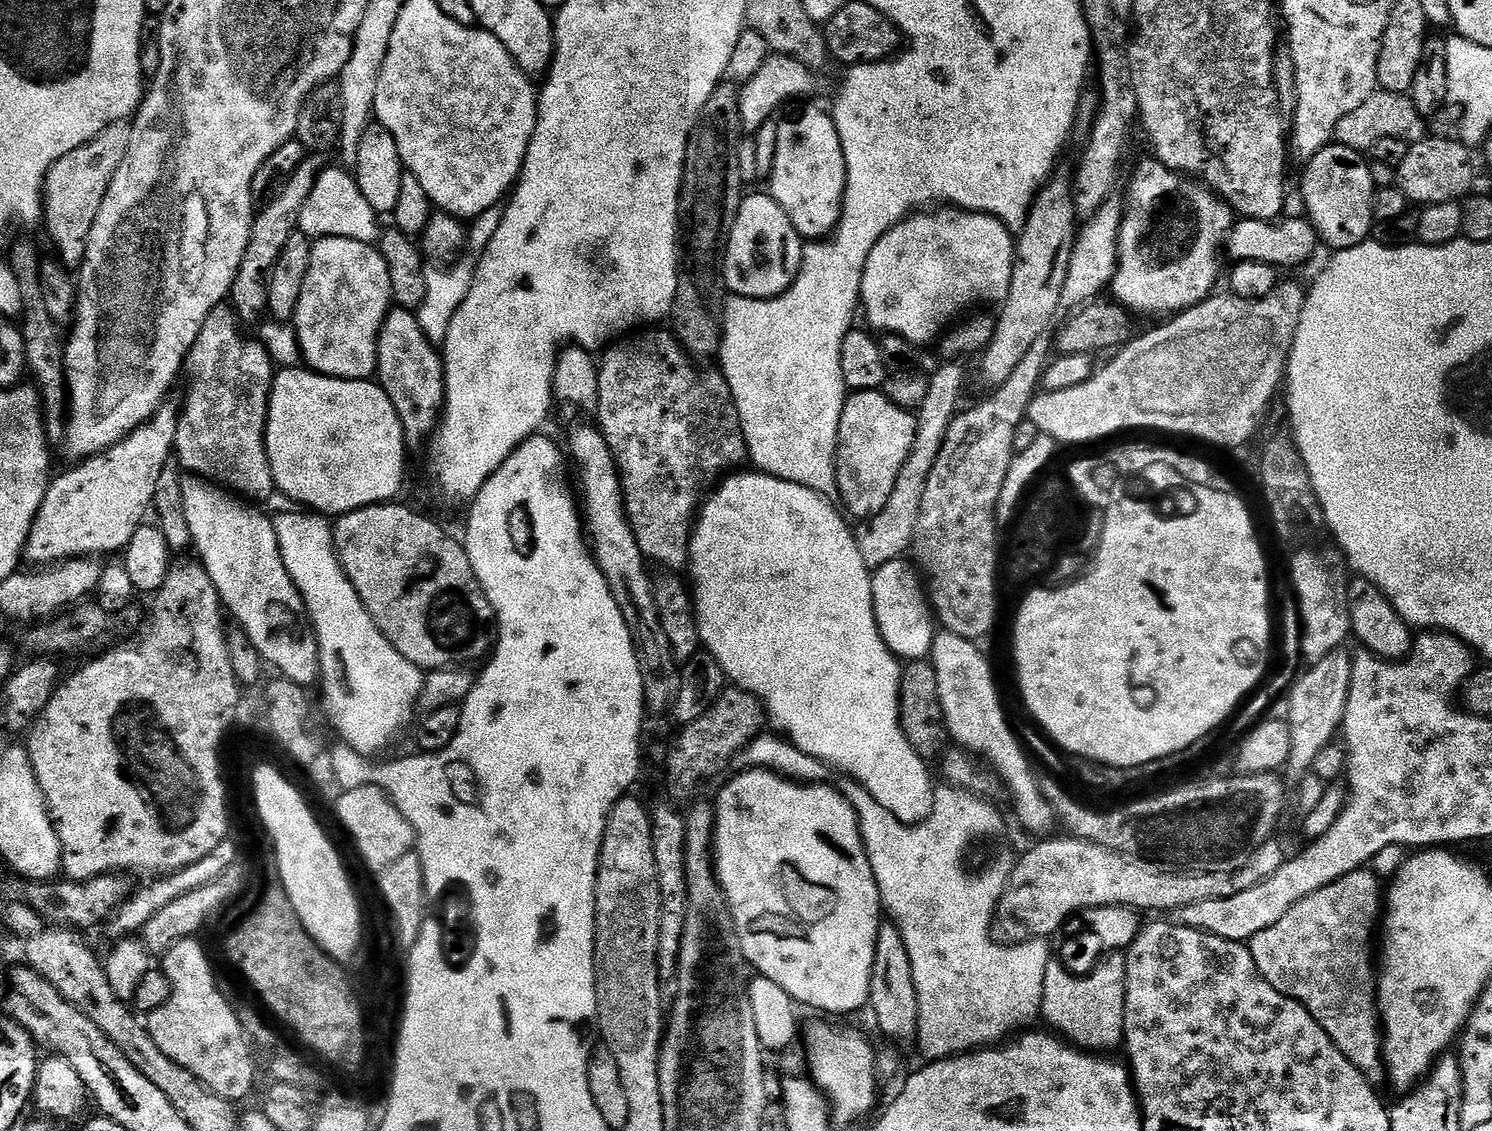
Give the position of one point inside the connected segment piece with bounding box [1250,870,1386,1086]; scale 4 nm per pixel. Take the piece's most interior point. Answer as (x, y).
(1321, 955)

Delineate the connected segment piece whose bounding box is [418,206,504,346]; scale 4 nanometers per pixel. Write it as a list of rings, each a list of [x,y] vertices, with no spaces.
[[[500,206],[486,210],[482,215],[475,217],[466,232],[467,251],[447,266],[432,266],[427,269],[426,298],[424,305],[418,310],[418,319],[431,344],[443,345],[446,334],[450,330],[450,322],[454,322],[454,314],[458,314],[458,306],[462,306],[462,302],[466,302],[466,298],[470,294],[470,286],[476,279],[478,258],[486,250],[490,238],[494,238],[498,226],[502,226],[503,217],[504,208]]]

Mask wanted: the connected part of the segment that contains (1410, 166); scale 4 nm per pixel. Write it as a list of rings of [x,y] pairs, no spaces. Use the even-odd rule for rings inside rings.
[[[1426,136],[1409,145],[1406,158],[1396,169],[1395,185],[1406,194],[1409,203],[1418,206],[1463,201],[1473,191],[1472,183],[1476,180],[1476,168],[1468,152],[1469,145],[1459,139]]]

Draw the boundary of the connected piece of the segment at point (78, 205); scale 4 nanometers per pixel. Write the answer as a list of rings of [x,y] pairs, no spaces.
[[[131,123],[111,124],[102,130],[102,134],[78,146],[78,150],[70,150],[70,154],[58,158],[50,166],[48,177],[44,179],[42,224],[48,227],[48,236],[56,243],[60,251],[59,259],[65,265],[79,266],[84,263],[94,218],[98,218],[102,198],[106,198],[106,190],[110,190],[110,182],[114,174],[118,174],[118,166],[122,166],[122,158],[126,158],[131,133]]]

